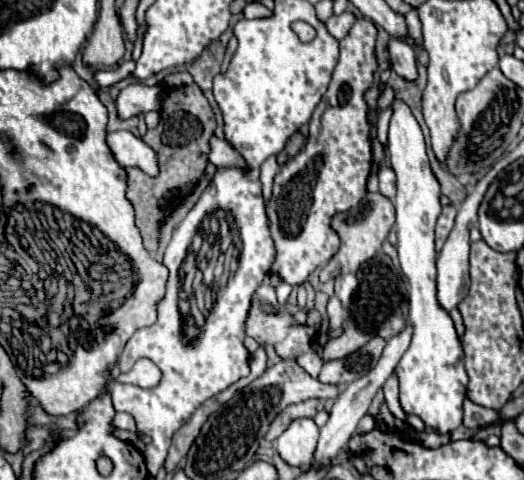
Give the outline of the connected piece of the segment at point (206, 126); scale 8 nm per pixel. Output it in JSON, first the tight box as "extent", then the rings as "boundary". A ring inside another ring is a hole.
{"extent":[127,82,215,252],"boundary":[[[193,82],[189,86],[163,88],[161,92],[161,120],[157,128],[147,130],[141,138],[157,154],[159,176],[151,178],[139,168],[127,168],[127,200],[135,210],[135,224],[143,234],[143,246],[147,252],[157,252],[157,224],[165,218],[171,208],[197,184],[207,164],[209,138],[215,130],[215,118],[201,88]]]}

